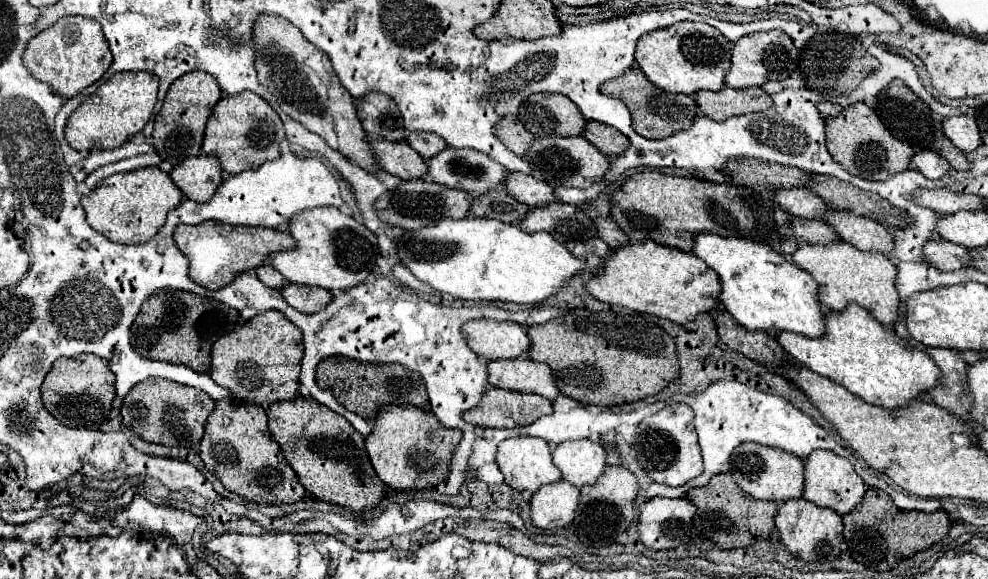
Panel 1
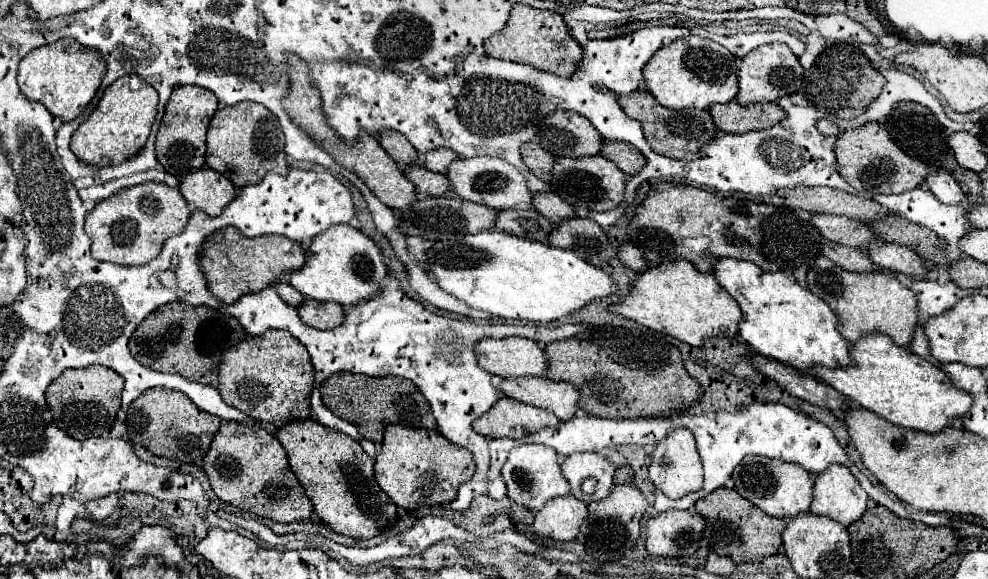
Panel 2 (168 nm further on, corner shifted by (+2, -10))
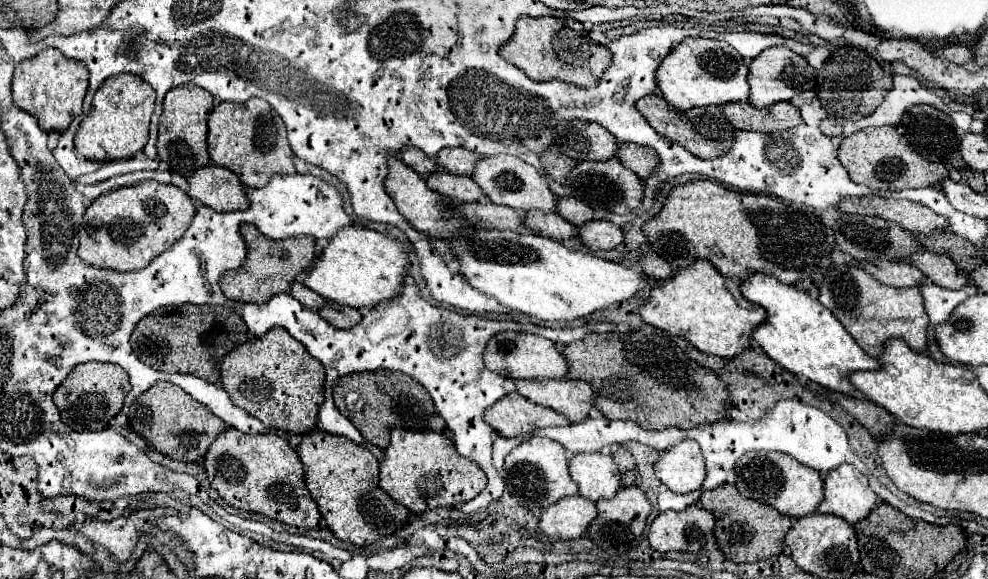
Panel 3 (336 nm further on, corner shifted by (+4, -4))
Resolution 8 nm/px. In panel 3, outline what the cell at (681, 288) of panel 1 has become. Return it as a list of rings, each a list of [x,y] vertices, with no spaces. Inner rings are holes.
[[[697,260],[689,268],[681,268],[661,286],[651,290],[649,300],[641,306],[641,318],[665,332],[689,340],[705,354],[733,358],[751,346],[751,332],[765,322],[765,310],[743,298],[739,282],[719,274],[707,260]]]

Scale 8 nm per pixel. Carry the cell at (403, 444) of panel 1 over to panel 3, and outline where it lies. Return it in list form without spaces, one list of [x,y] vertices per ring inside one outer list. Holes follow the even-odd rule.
[[[395,428],[391,432],[391,444],[385,450],[385,460],[381,462],[379,484],[395,502],[415,514],[423,514],[427,508],[455,508],[457,504],[473,500],[487,486],[487,478],[473,460],[455,452],[447,436]]]

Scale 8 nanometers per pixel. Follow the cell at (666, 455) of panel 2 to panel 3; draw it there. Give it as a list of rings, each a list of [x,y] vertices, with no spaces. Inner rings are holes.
[[[683,440],[661,454],[655,464],[657,478],[677,494],[699,490],[705,480],[705,460],[695,440]]]

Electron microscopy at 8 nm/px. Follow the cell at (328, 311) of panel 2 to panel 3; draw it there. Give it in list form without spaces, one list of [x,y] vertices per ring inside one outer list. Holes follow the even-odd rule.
[[[327,304],[325,308],[319,310],[319,314],[321,314],[329,324],[333,324],[335,328],[353,328],[353,326],[359,324],[359,320],[361,320],[359,310],[349,308],[349,306],[333,306],[333,304]]]

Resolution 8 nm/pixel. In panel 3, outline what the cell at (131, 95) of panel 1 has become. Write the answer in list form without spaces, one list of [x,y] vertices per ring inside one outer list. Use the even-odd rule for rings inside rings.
[[[135,74],[109,76],[93,96],[91,112],[83,118],[77,134],[75,148],[87,160],[123,160],[135,156],[149,140],[149,118],[155,106],[155,92],[149,84]]]

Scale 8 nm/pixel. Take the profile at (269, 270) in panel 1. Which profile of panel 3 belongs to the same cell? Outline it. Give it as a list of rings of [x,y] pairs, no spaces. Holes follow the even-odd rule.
[[[295,282],[293,286],[291,286],[291,292],[289,292],[295,300],[299,300],[301,304],[305,304],[307,308],[311,308],[311,310],[321,310],[325,304],[327,304],[327,300],[323,298],[323,296],[319,296],[319,294],[315,294],[313,290],[309,290],[305,284],[301,284],[301,282]]]

